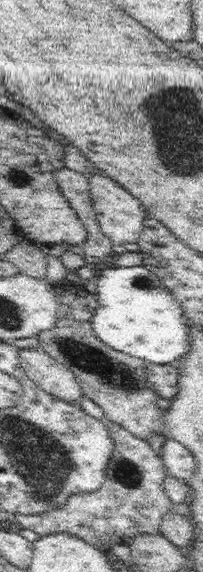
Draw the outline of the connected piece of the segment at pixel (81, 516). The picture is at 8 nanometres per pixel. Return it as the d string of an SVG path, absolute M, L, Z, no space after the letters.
M110 425L109 430L117 439L117 450L101 488L89 494L69 496L60 507L25 515L21 519L26 527L40 536L55 532L72 533L103 550L109 550L117 544L129 544L133 537L141 534L162 532L161 524L166 518L165 514L173 510L173 504L164 490L167 471L161 456L155 454L146 442L120 427Z

